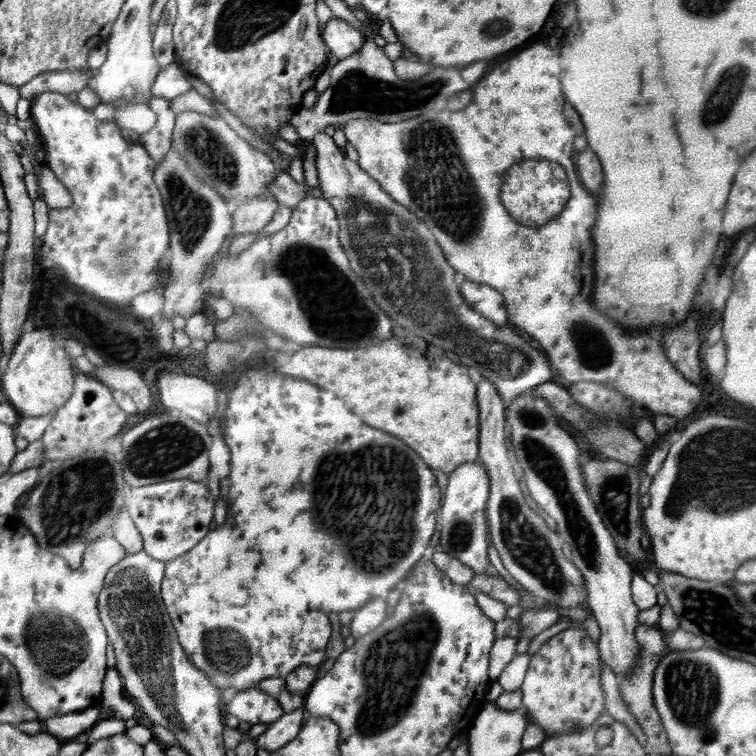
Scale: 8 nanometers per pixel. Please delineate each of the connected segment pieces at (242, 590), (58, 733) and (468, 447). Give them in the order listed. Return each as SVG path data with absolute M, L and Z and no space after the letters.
M227 521L208 531L188 552L165 563L161 597L177 632L177 639L190 662L198 670L203 670L218 689L229 694L256 687L265 678L285 678L298 666L318 668L327 659L326 644L331 633L328 613L341 611L316 610L316 606L308 606L300 594L288 594L288 590L272 586L272 582L260 582L258 566L260 558L256 550L248 546L248 538L240 538Z
M101 705L88 707L79 712L69 713L54 718L54 724L46 724L46 733L66 742L75 739L79 734L87 733L100 720Z
M390 338L374 346L358 346L350 350L322 346L300 347L300 352L287 354L283 358L290 360L280 360L278 364L284 364L276 368L277 372L308 380L322 390L332 390L356 416L362 418L364 424L404 440L433 471L439 470L448 475L457 466L476 462L479 457L477 386L470 382L468 368L454 364L444 354L444 349L436 348L420 338L412 342L406 342L404 338Z

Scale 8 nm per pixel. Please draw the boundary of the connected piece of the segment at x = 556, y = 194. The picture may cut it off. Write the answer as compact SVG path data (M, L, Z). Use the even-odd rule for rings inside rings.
M530 160L506 169L500 191L500 200L508 215L522 226L536 227L558 218L571 195L565 168L557 162Z

